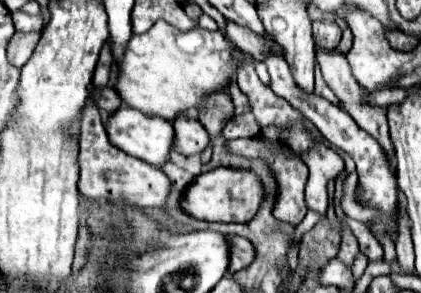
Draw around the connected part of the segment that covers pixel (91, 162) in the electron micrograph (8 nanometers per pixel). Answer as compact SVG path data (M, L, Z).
M87 104L83 110L81 136L79 136L79 168L81 168L79 190L87 198L93 200L125 198L127 202L139 208L165 208L167 204L171 190L171 180L167 178L167 174L161 168L151 166L149 162L143 162L141 158L129 156L123 150L115 148L109 142L107 132L101 124L99 110L91 104Z

